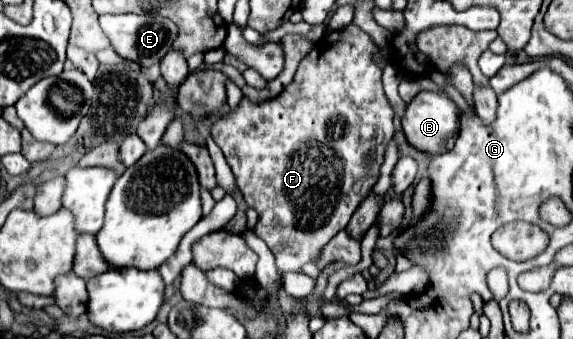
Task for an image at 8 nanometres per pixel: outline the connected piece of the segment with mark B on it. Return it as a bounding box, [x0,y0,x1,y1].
[403,91,459,155]

